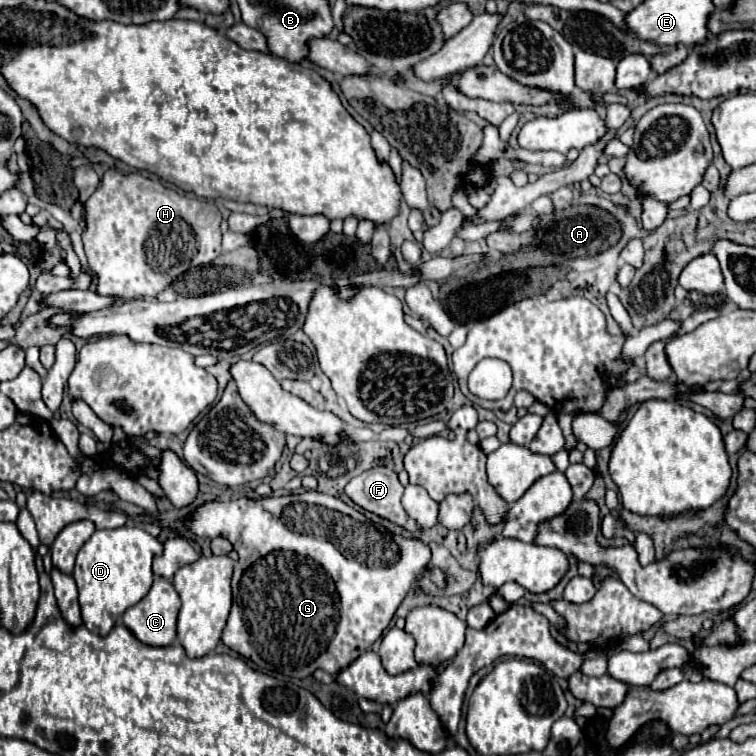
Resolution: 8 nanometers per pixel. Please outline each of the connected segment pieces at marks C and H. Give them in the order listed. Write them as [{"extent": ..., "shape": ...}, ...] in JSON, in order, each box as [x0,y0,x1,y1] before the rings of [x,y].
[{"extent":[122,576,180,648],"shape":[[[156,576],[150,592],[138,604],[134,604],[132,608],[128,608],[124,612],[122,622],[142,644],[148,644],[154,648],[164,648],[176,640],[178,610],[180,610],[180,598],[178,598],[178,592],[174,590],[174,584],[170,580],[160,580]]]},{"extent":[84,170,222,300],"shape":[[[108,170],[100,188],[86,202],[86,220],[88,228],[84,232],[84,250],[90,270],[98,280],[98,292],[116,294],[124,300],[156,298],[160,292],[168,290],[186,270],[210,264],[222,254],[222,214],[212,200],[182,196],[172,188],[162,186],[158,180],[150,180],[140,174],[122,176],[118,170]]]}]

